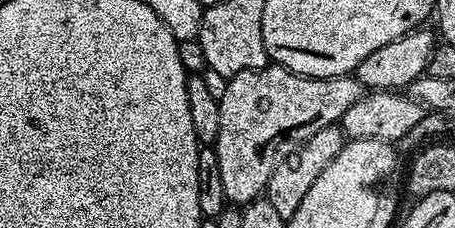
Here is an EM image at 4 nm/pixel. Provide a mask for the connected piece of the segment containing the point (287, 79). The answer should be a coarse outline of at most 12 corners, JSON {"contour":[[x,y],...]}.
{"contour":[[276,64],[228,79],[215,143],[226,203],[271,172],[363,87]]}

